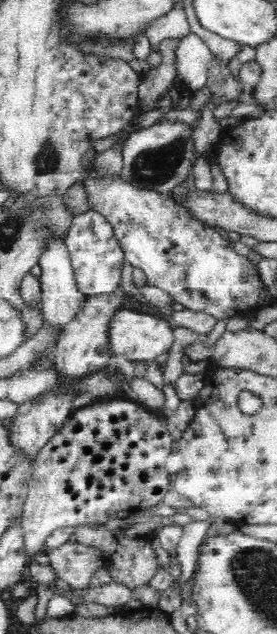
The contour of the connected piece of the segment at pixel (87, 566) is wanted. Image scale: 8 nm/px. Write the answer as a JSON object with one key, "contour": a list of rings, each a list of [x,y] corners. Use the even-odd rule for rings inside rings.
{"contour":[[[78,541],[74,543],[64,543],[57,549],[46,549],[45,553],[48,556],[50,565],[56,572],[56,575],[60,579],[63,579],[63,581],[66,581],[74,592],[89,589],[89,587],[91,587],[91,577],[93,577],[95,570],[101,569],[105,566],[101,550],[81,544]]]}

